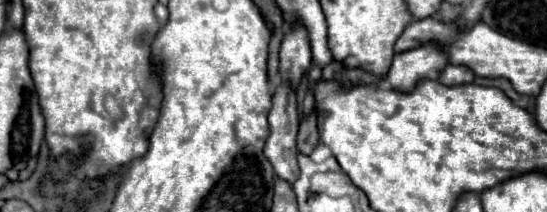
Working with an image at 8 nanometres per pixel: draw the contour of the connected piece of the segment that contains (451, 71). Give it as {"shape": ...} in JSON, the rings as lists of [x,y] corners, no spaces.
{"shape":[[[446,65],[446,69],[440,73],[440,83],[444,85],[462,85],[462,83],[472,83],[474,73],[468,67],[462,65]]]}

